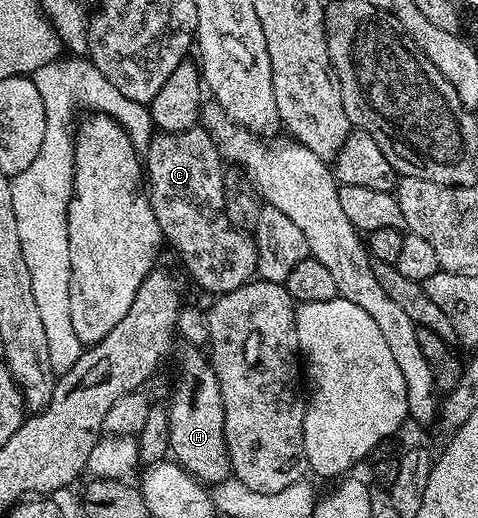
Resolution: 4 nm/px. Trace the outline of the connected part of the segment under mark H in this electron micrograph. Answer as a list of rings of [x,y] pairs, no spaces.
[[[186,344],[177,350],[177,383],[167,401],[169,448],[178,466],[202,484],[216,484],[230,477],[229,453],[223,428],[223,396],[213,363],[199,347]]]

